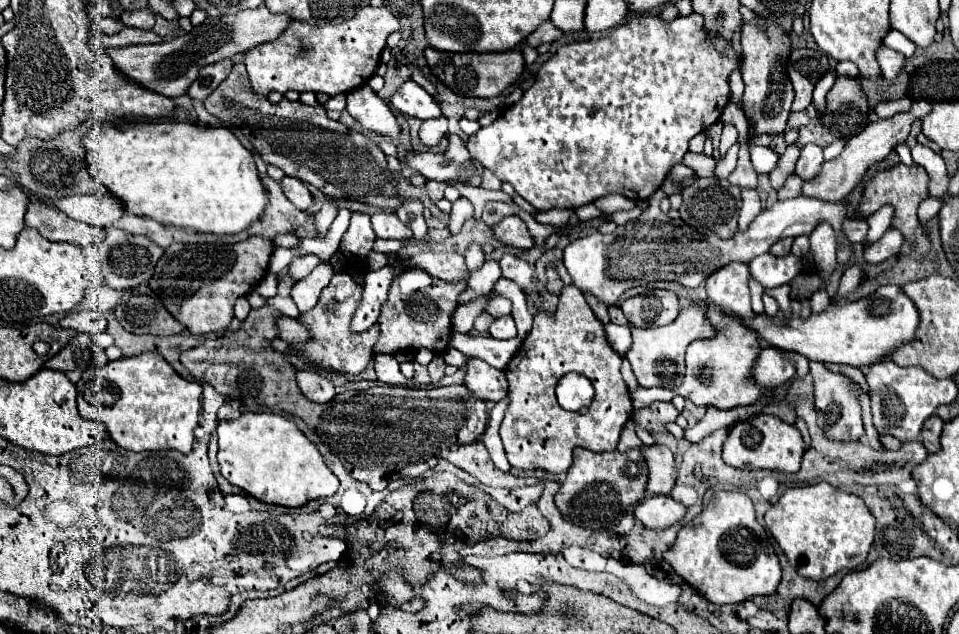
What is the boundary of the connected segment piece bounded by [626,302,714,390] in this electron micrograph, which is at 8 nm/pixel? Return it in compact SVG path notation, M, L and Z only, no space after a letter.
M690 304L680 310L680 316L670 322L668 326L660 328L632 328L632 348L626 352L626 358L632 364L632 370L638 378L638 384L642 388L666 388L666 390L676 390L678 384L684 378L684 354L690 342L698 338L708 338L712 336L712 324L704 316L704 304Z

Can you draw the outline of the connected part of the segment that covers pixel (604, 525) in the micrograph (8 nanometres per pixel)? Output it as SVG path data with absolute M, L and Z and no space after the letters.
M574 448L574 462L566 472L560 490L554 496L554 502L564 516L566 522L588 530L610 530L620 522L626 510L638 504L646 494L646 462L642 452L628 450L628 452L590 452L586 448Z

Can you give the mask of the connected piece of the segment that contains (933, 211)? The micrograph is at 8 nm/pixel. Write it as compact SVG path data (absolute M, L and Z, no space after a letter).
M926 198L926 200L922 200L920 206L918 206L918 216L920 216L920 220L930 220L930 218L934 218L934 216L938 214L940 206L942 206L942 200L940 200L940 198Z

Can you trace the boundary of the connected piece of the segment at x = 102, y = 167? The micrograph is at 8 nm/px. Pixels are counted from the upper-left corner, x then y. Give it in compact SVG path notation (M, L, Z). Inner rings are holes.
M190 122L158 124L94 124L84 138L90 174L110 190L132 214L154 218L166 226L178 226L206 234L238 234L260 220L266 208L266 188L260 182L254 156L226 128L206 128Z

